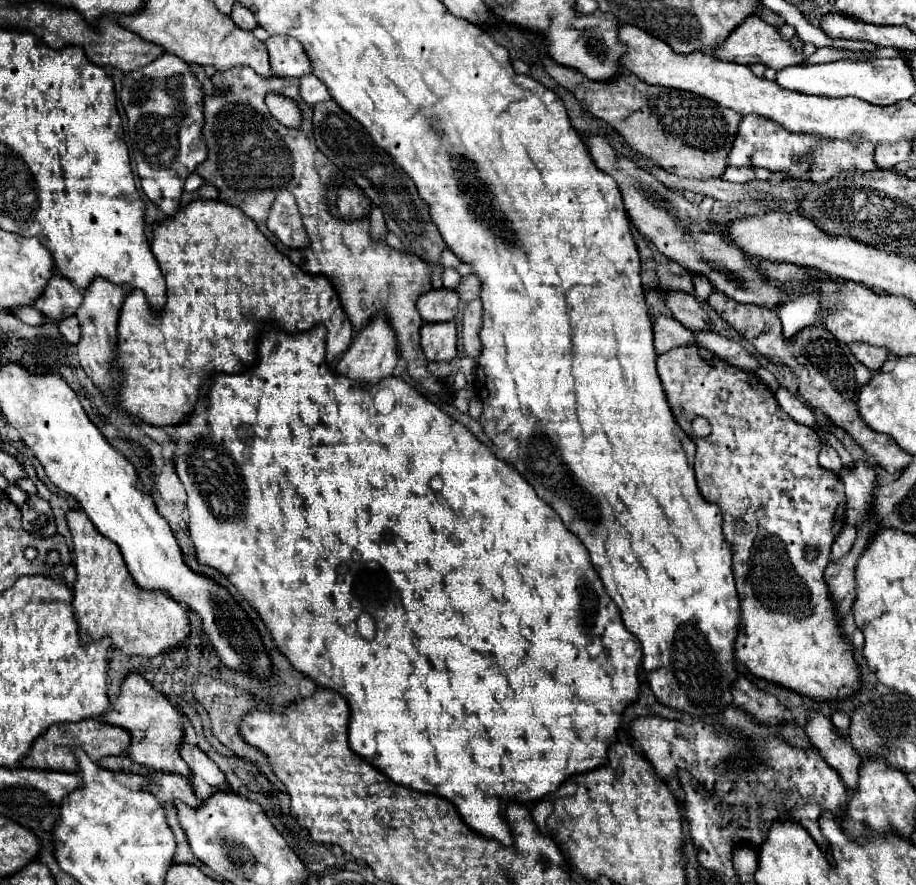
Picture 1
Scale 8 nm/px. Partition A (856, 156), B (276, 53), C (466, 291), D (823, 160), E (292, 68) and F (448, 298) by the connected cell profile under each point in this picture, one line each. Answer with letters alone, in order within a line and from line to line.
A D
B E
C
F

